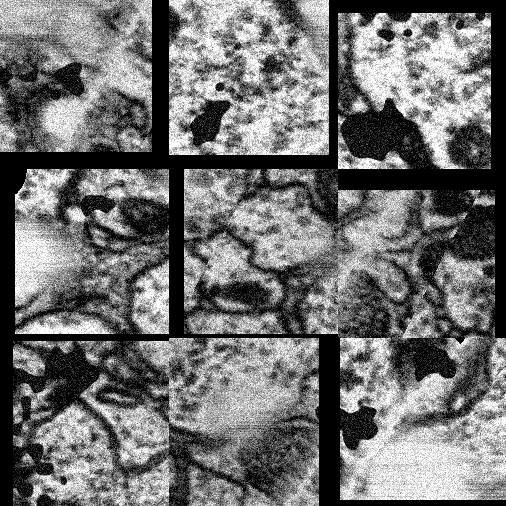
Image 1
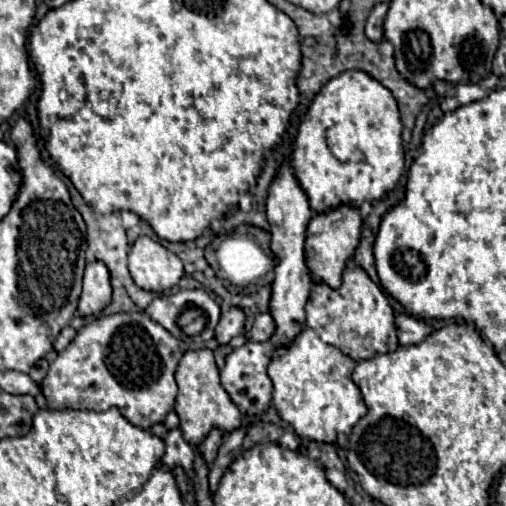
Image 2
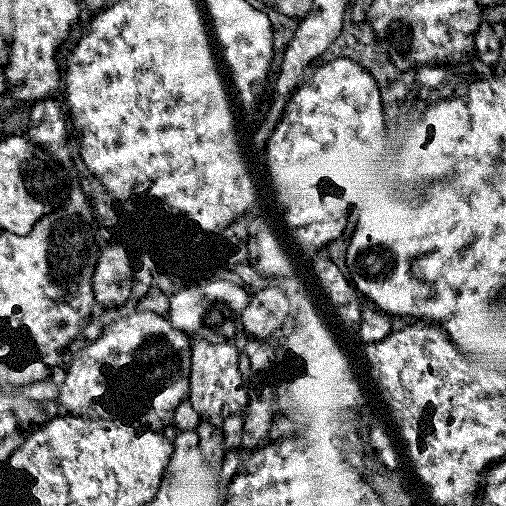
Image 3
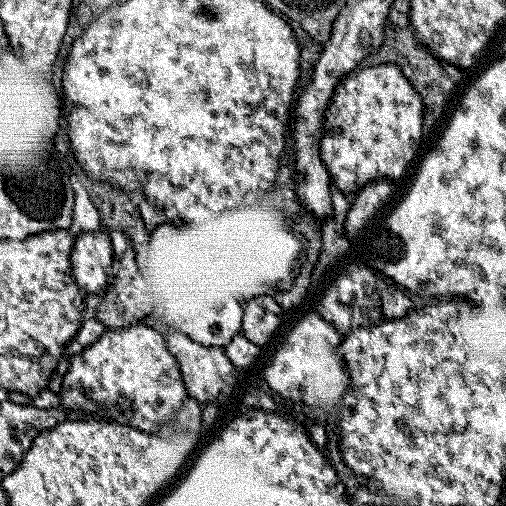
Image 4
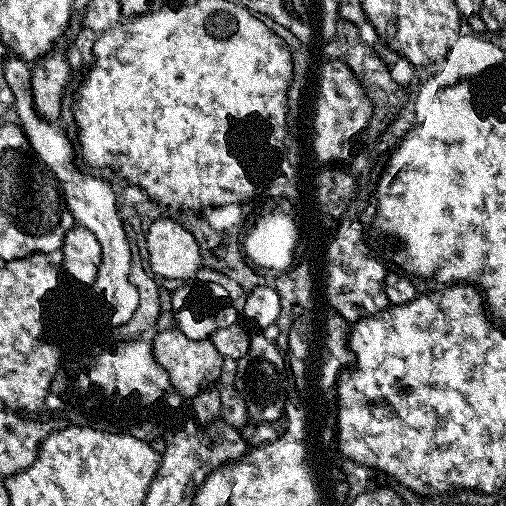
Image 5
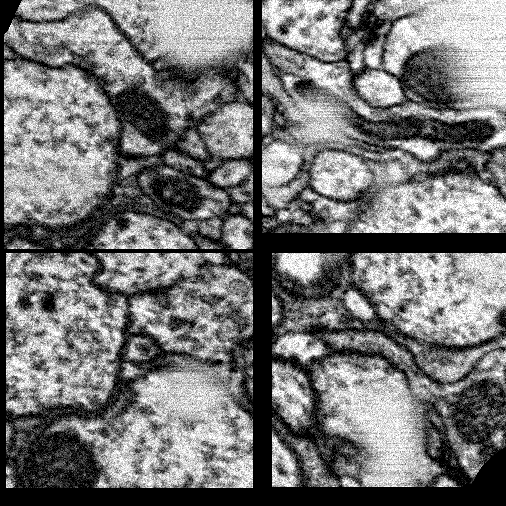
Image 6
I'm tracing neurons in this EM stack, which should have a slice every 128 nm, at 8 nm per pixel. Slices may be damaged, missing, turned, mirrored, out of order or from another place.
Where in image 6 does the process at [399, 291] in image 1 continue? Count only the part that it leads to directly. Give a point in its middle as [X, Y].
[375, 88]

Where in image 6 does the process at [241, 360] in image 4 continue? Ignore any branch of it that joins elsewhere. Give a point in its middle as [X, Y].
[233, 172]

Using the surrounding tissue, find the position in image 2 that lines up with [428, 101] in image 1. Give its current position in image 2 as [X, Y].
[442, 209]

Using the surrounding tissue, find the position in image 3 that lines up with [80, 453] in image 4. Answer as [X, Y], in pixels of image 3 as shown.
[78, 447]

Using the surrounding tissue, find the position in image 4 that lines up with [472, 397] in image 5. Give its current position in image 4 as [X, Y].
[471, 406]

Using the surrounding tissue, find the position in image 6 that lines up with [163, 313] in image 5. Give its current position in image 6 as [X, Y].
[279, 120]

